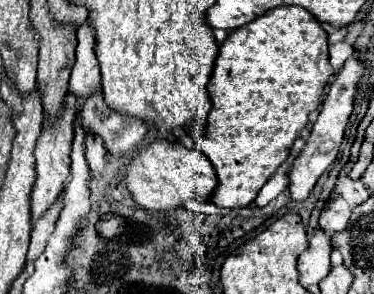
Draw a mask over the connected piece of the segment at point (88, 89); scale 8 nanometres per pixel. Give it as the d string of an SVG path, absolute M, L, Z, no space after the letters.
M86 19L86 23L78 29L78 47L76 47L76 63L70 75L68 91L78 95L82 101L100 89L100 65L94 53L94 27Z

